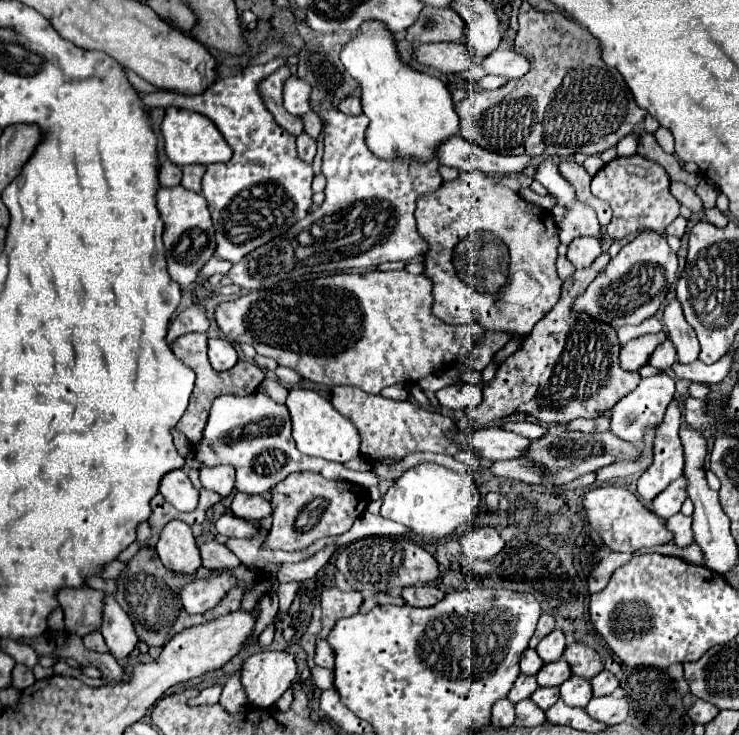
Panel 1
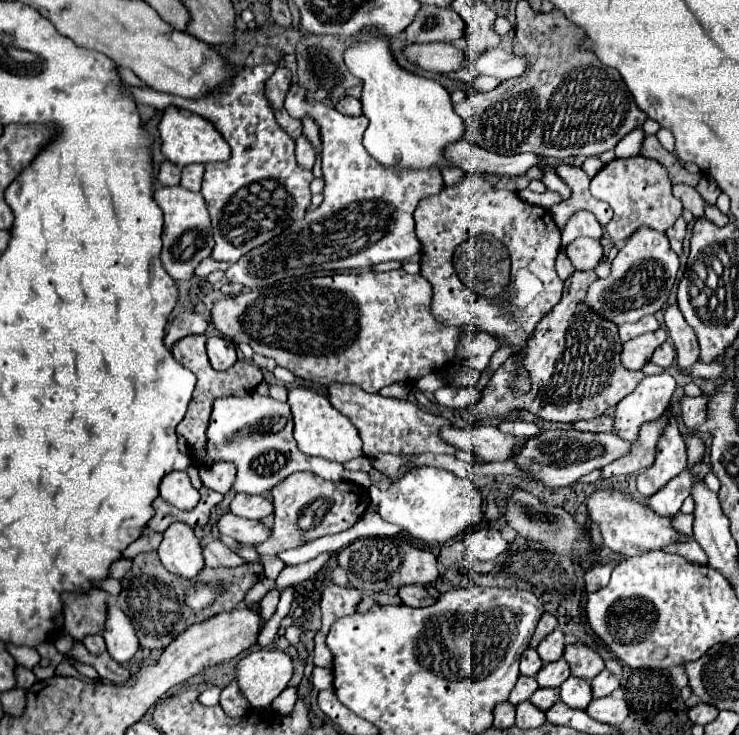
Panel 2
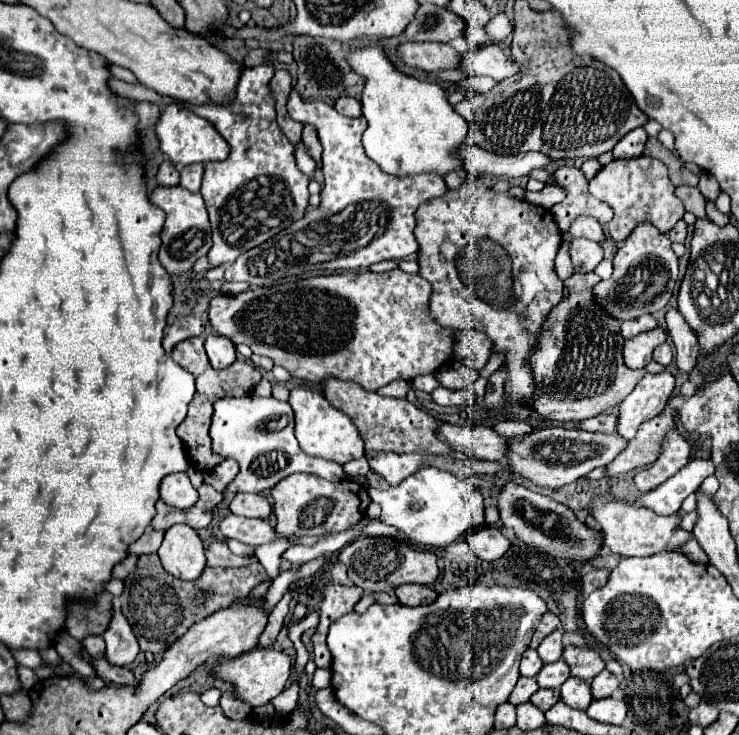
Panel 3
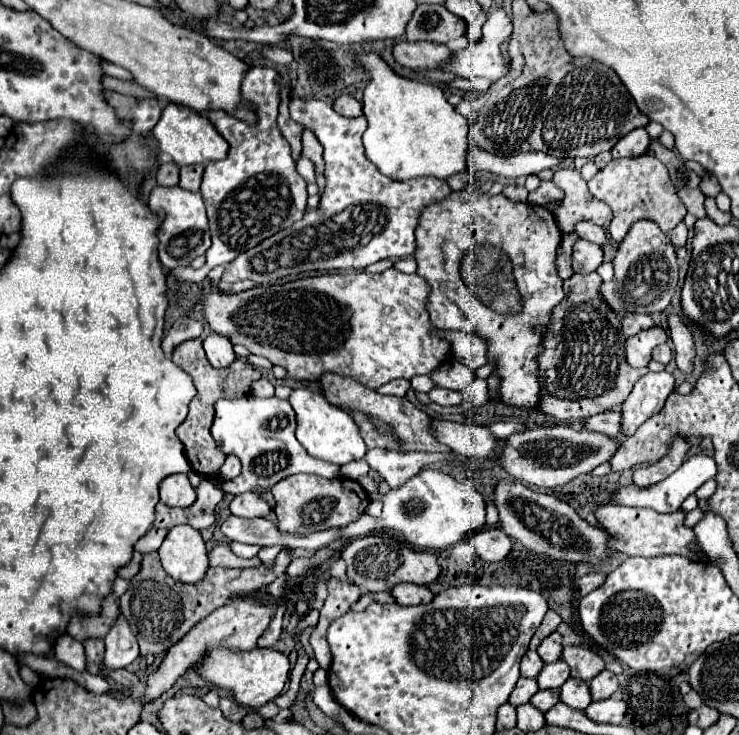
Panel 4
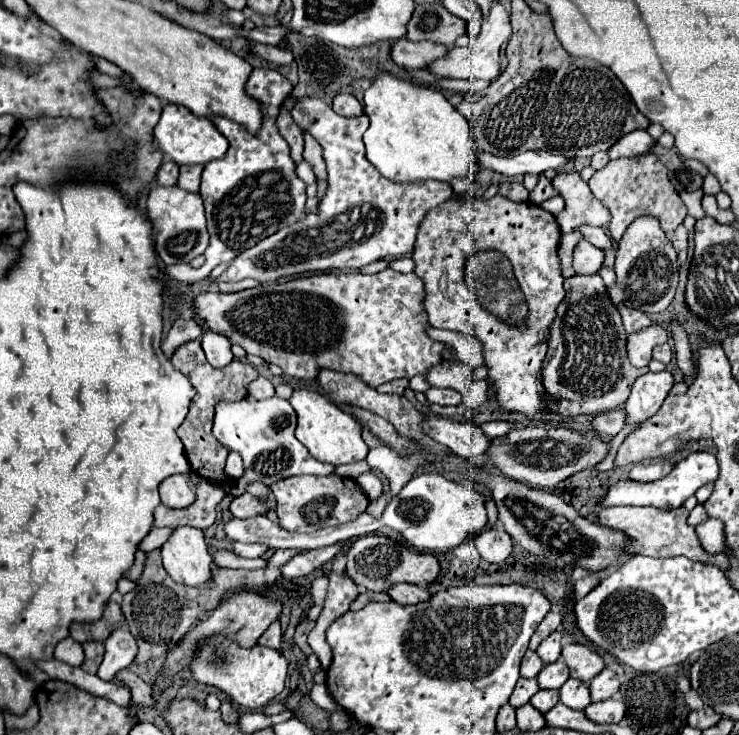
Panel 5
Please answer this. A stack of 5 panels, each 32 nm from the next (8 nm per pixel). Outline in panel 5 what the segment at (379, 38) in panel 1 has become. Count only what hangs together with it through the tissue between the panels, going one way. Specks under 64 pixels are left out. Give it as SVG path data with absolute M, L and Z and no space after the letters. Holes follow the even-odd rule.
M378 66L372 86L364 92L364 114L370 118L370 128L364 134L366 158L376 166L376 170L392 182L412 182L412 180L452 180L456 176L464 178L476 168L476 154L472 138L468 132L468 122L456 108L444 98L444 94L432 86L400 80Z

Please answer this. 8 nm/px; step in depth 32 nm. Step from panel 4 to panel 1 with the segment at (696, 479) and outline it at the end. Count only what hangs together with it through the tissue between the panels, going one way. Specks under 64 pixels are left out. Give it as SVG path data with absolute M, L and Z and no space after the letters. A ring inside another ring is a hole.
M680 476L678 480L674 480L664 492L660 492L654 500L652 500L652 506L654 506L654 512L668 520L670 516L674 516L681 511L682 503L688 498L686 491L686 480L684 476Z

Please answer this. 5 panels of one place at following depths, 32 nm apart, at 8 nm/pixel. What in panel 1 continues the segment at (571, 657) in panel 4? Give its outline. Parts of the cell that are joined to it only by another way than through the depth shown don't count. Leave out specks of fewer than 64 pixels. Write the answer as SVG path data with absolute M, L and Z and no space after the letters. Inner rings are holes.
M580 642L566 646L564 658L570 664L572 674L580 676L580 678L586 678L586 680L594 678L604 668L598 652L590 646L586 646L586 644L580 644Z

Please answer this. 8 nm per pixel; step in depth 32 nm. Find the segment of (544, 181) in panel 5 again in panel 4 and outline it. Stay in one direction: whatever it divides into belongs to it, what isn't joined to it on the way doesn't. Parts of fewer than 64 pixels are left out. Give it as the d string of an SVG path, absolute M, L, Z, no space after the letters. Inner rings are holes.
M542 180L540 186L529 192L527 201L538 206L547 205L552 201L562 201L564 192L560 190L552 181Z

